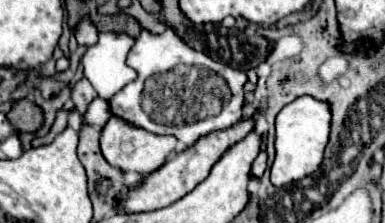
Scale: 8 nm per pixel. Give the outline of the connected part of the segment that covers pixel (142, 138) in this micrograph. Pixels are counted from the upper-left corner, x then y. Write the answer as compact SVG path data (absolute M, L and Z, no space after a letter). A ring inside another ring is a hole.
M110 118L106 122L106 126L102 128L102 136L100 136L100 148L104 158L126 172L138 172L138 174L148 174L152 170L156 170L164 158L174 150L176 140L170 136L156 136L156 134L148 134L146 130L136 130L136 126L128 126L128 122L120 122L120 118Z

